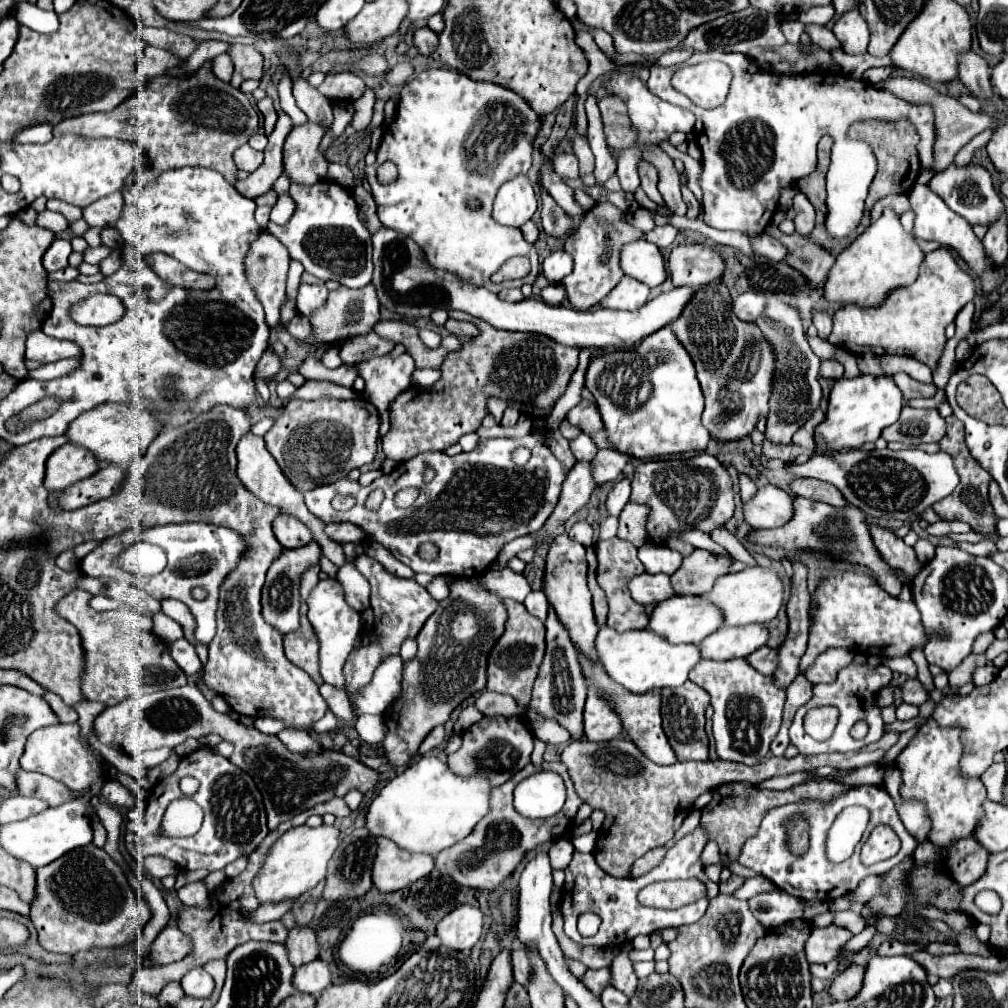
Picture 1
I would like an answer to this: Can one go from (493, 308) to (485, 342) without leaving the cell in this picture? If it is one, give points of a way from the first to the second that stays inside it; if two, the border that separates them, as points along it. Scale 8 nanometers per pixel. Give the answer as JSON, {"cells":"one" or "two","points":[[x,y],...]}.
{"cells":"two","points":[[449,311],[466,312],[475,318],[486,320],[492,327],[501,330],[542,334],[566,346]]}

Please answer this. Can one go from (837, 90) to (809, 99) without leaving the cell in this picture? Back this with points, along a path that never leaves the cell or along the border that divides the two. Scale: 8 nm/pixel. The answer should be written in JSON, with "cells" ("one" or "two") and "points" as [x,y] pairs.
{"cells":"one","points":[[823,98]]}

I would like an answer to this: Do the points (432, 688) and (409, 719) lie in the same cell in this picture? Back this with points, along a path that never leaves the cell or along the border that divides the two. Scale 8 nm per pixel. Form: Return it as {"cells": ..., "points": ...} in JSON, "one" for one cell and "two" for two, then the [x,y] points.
{"cells":"one","points":[[420,701]]}

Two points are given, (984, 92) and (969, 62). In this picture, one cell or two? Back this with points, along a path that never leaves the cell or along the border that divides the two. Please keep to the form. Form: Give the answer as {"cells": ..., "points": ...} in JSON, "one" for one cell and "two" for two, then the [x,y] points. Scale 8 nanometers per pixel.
{"cells":"one","points":[[976,89]]}

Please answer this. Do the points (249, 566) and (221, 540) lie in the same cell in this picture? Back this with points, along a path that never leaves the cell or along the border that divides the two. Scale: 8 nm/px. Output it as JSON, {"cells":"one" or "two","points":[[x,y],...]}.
{"cells":"two","points":[[202,521],[209,524],[226,526],[231,530],[237,531],[246,542],[246,551],[244,551],[243,557],[237,564],[236,569],[224,581]]}

